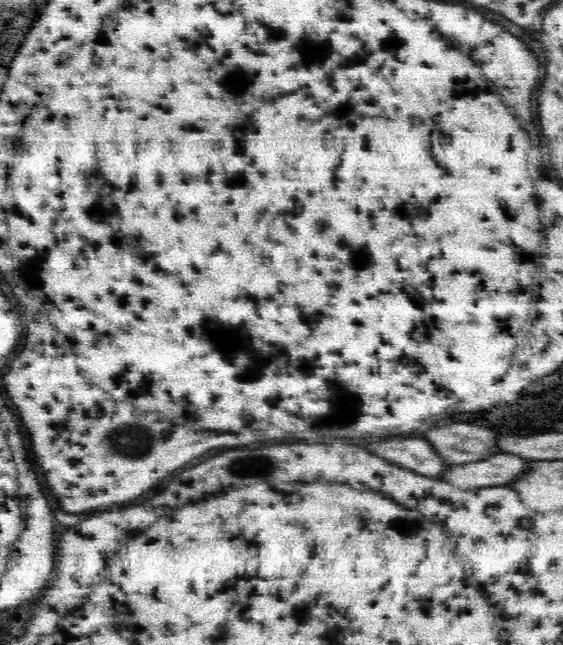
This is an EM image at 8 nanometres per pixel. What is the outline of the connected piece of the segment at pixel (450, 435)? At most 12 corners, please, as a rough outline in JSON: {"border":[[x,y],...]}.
{"border":[[456,422],[424,439],[452,465],[500,454],[497,436]]}

